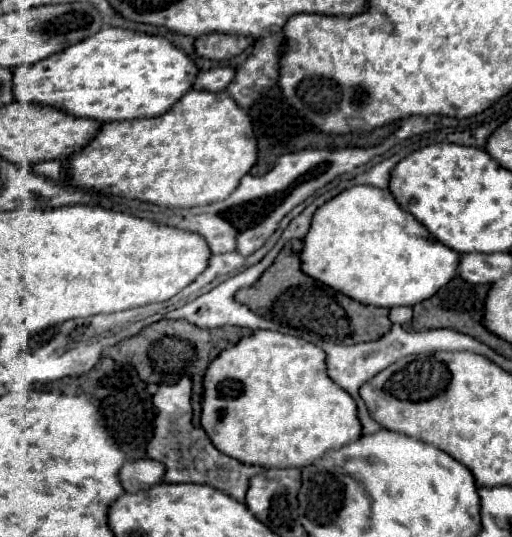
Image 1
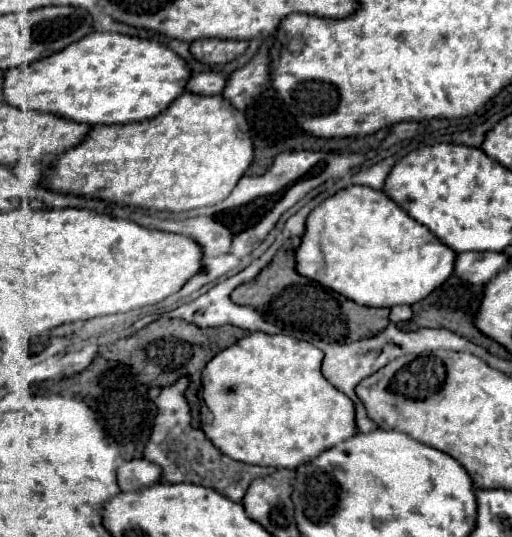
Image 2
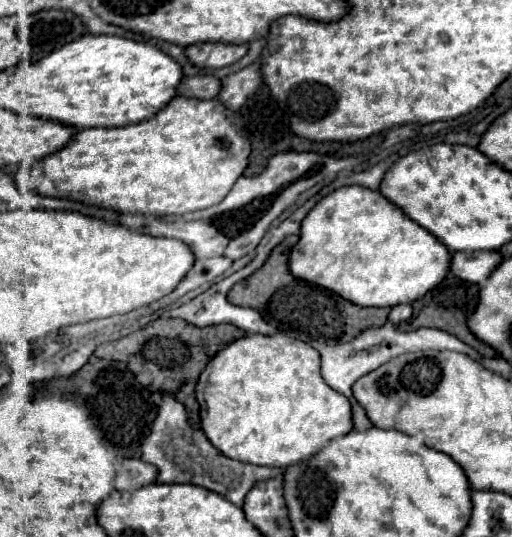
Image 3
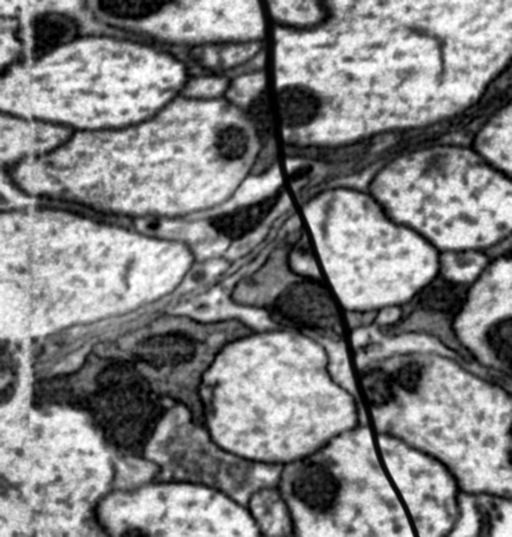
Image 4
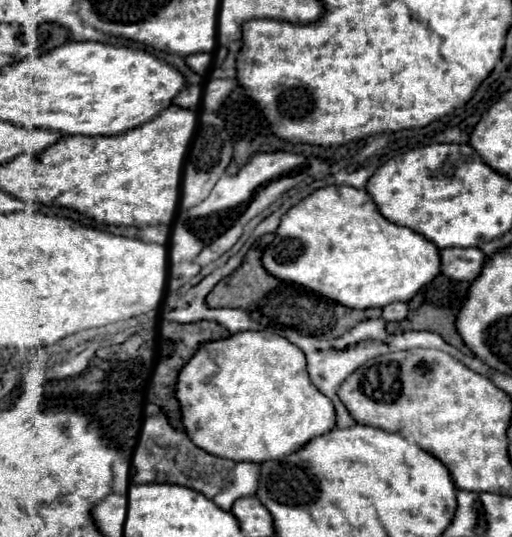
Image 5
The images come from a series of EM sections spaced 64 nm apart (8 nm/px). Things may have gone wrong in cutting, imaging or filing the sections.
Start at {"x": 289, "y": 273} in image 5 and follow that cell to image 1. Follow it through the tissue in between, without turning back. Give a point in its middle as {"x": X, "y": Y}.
{"x": 364, "y": 244}

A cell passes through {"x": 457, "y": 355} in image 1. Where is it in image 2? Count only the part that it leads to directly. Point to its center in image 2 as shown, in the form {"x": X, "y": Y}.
{"x": 451, "y": 401}

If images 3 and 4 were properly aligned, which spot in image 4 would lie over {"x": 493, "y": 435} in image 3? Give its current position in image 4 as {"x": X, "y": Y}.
{"x": 486, "y": 437}

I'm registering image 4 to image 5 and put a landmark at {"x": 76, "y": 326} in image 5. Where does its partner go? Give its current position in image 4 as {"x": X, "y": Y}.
{"x": 67, "y": 324}

